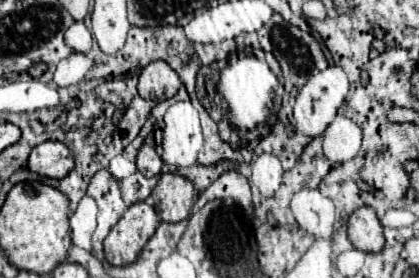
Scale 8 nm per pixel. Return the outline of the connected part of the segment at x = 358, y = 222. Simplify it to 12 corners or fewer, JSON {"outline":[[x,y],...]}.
{"outline":[[373,208],[349,218],[349,240],[363,252],[385,246],[383,226]]}

